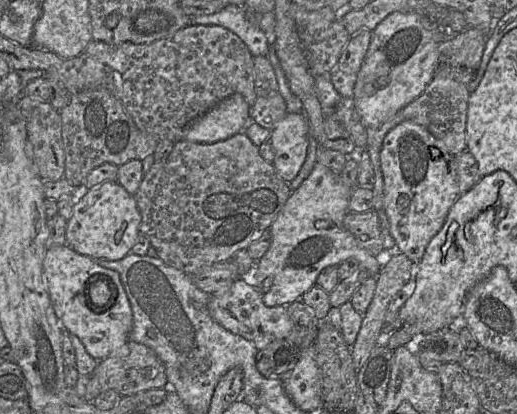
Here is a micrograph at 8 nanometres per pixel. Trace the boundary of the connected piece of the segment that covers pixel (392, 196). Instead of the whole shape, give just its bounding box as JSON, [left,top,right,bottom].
[380,121,459,263]

